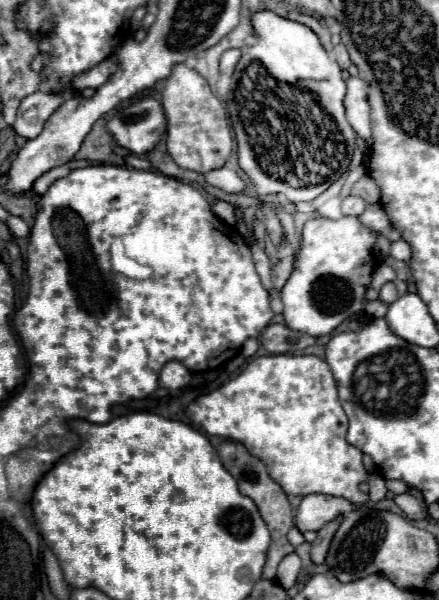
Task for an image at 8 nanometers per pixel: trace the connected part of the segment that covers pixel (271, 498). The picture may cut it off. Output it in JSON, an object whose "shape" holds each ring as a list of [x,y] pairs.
{"shape":[[[222,442],[222,444],[218,446],[218,456],[220,456],[224,468],[236,478],[240,492],[242,492],[244,496],[248,496],[248,498],[254,500],[254,504],[256,504],[258,510],[260,510],[260,516],[264,518],[264,522],[266,522],[266,526],[268,526],[268,530],[270,530],[270,534],[272,534],[272,544],[270,544],[270,550],[268,550],[268,556],[266,556],[266,566],[264,566],[264,570],[262,570],[262,578],[274,580],[276,568],[278,568],[280,560],[282,560],[284,556],[288,556],[288,554],[294,552],[294,546],[292,546],[292,544],[288,542],[288,538],[286,538],[286,532],[292,528],[292,508],[290,508],[290,504],[288,504],[288,498],[286,498],[284,490],[268,476],[264,462],[258,460],[256,456],[252,456],[252,454],[246,450],[246,446],[242,446],[242,444],[238,444],[238,442]]]}

